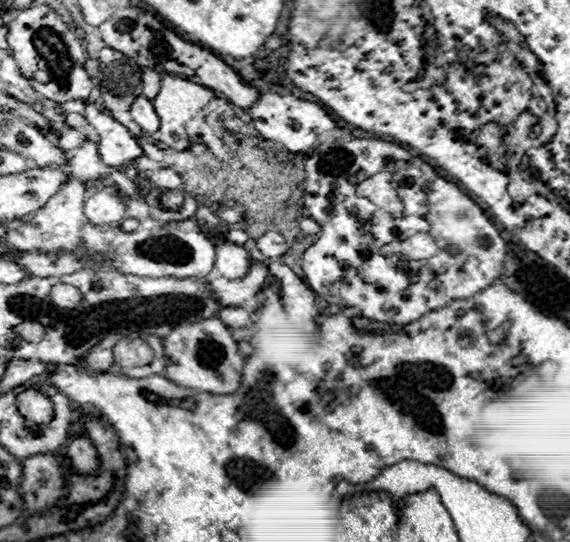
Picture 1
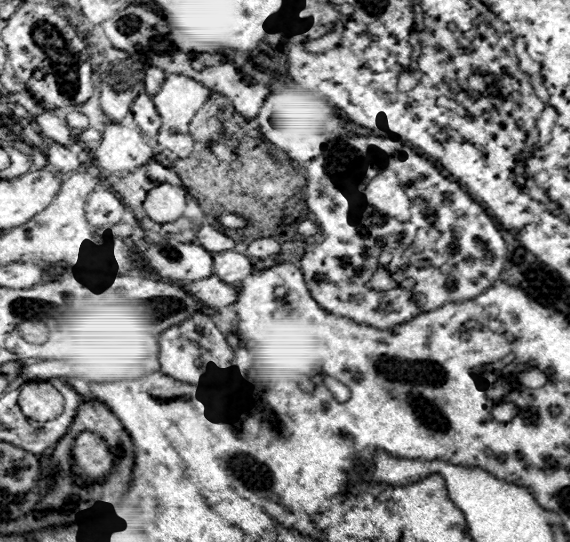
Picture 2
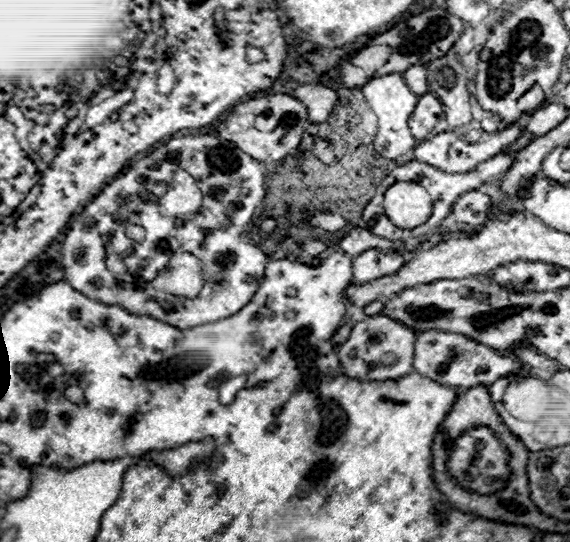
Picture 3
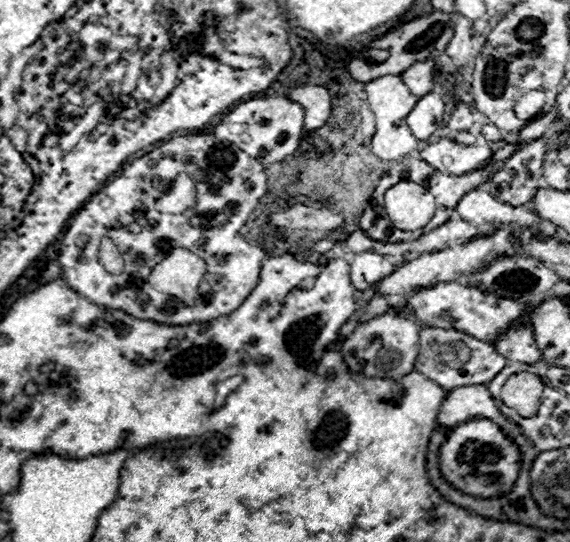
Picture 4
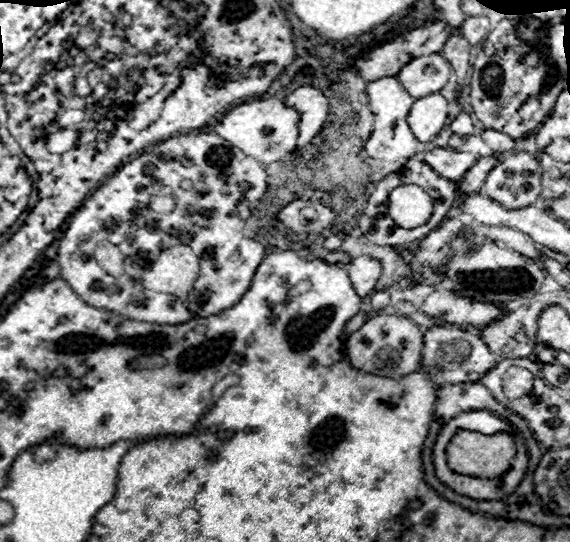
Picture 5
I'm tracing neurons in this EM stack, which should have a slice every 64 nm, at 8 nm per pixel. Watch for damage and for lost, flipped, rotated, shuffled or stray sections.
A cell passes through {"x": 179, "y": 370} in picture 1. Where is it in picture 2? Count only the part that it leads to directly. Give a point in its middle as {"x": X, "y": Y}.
{"x": 194, "y": 352}

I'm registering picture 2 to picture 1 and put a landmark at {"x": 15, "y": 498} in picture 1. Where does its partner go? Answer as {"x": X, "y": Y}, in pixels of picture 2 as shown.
{"x": 24, "y": 490}

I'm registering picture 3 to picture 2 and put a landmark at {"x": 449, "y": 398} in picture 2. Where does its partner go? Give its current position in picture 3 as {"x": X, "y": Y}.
{"x": 120, "y": 398}

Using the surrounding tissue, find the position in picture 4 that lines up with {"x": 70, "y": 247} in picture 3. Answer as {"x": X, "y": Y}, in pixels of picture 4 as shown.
{"x": 70, "y": 247}

